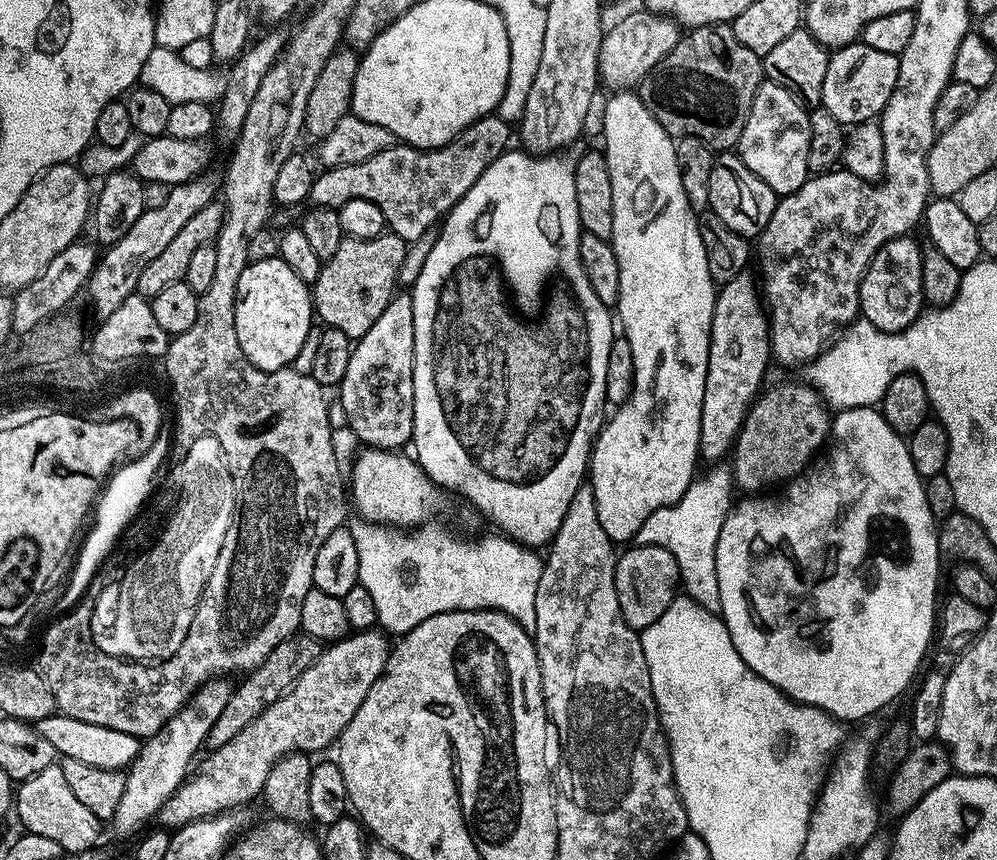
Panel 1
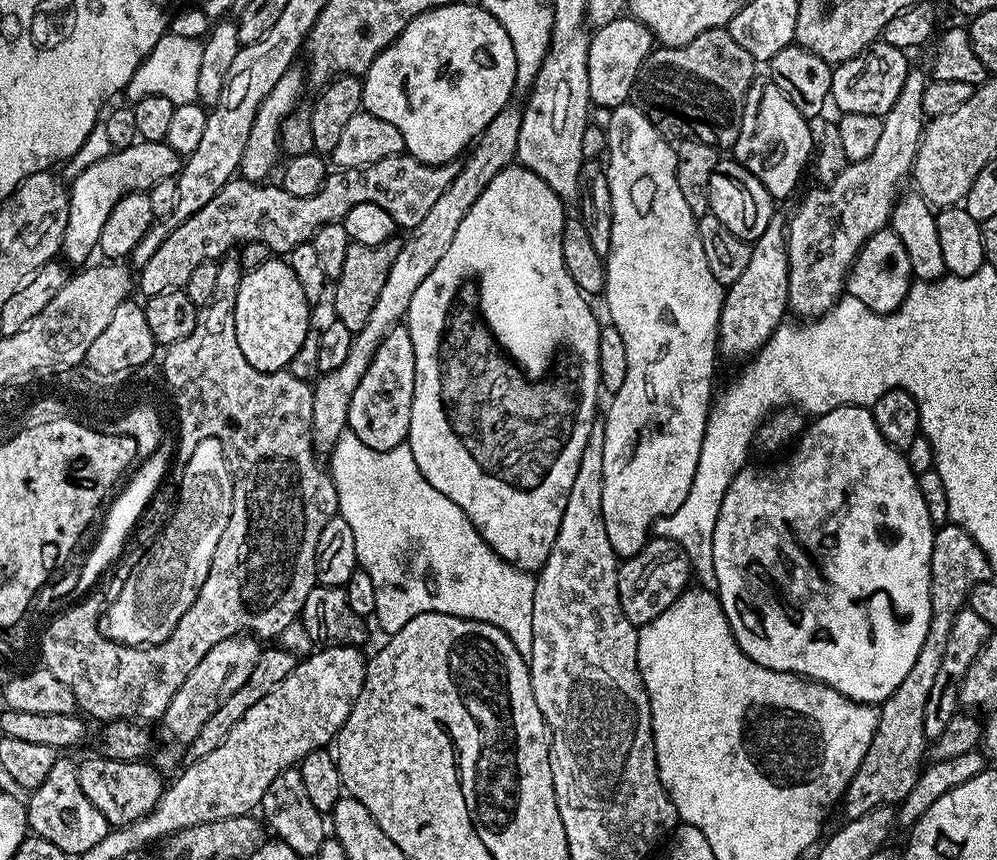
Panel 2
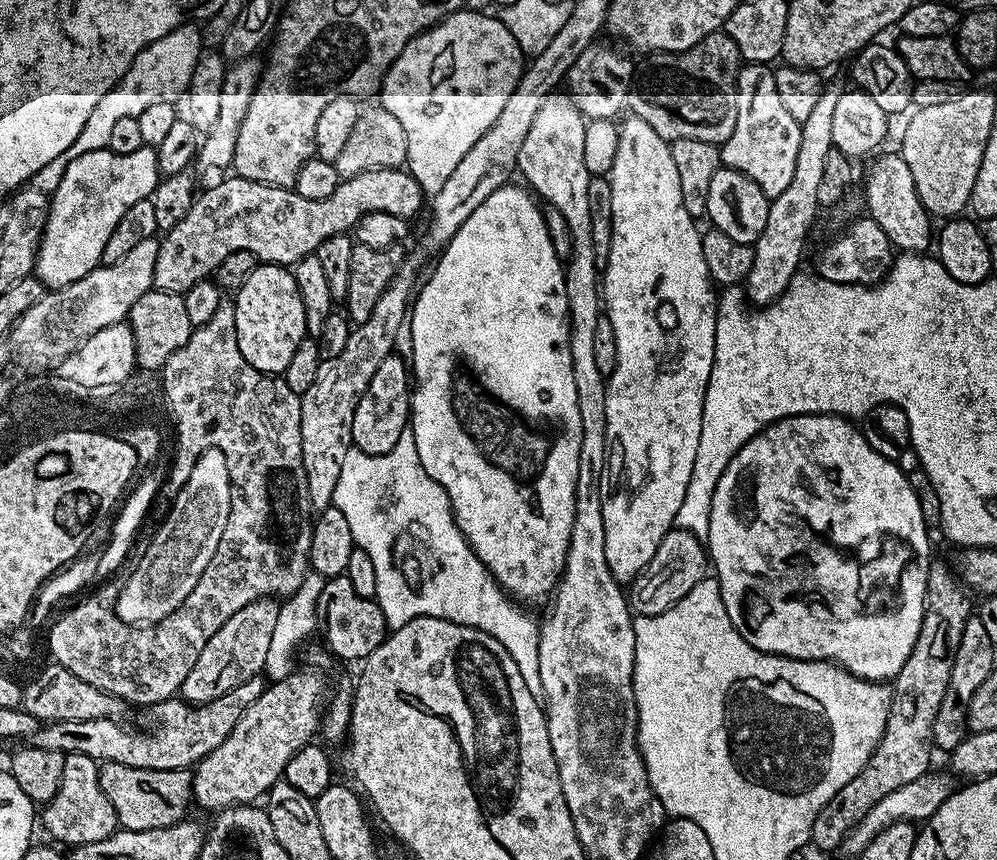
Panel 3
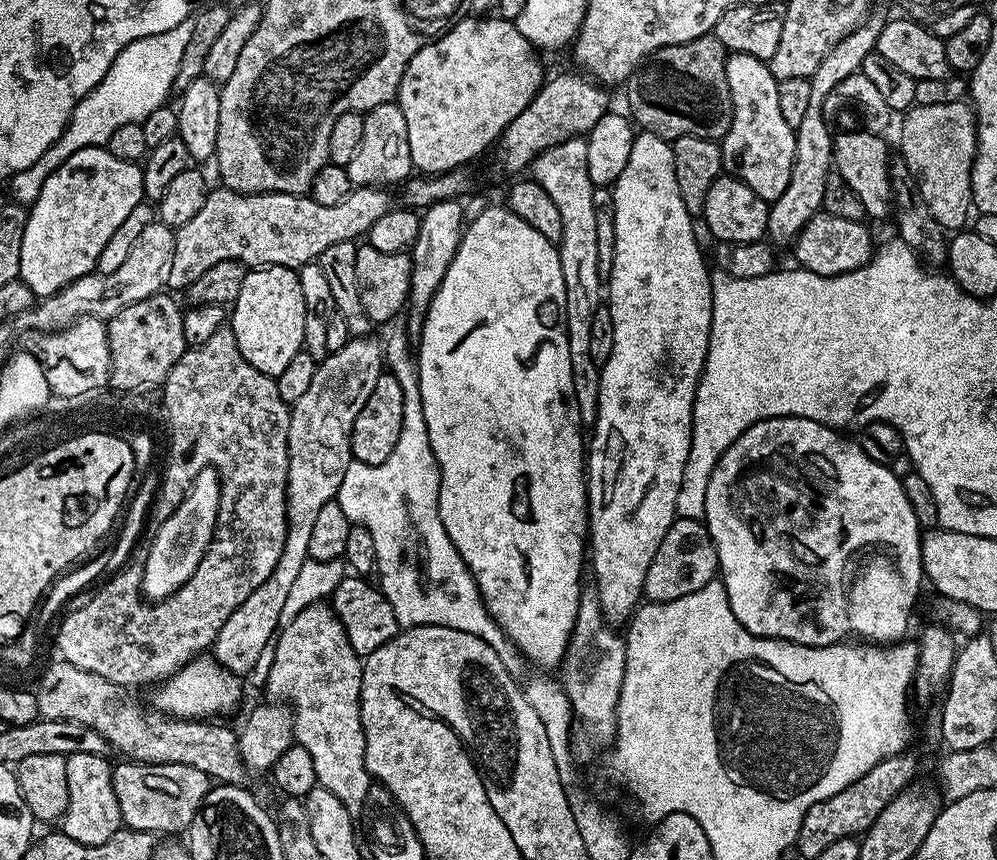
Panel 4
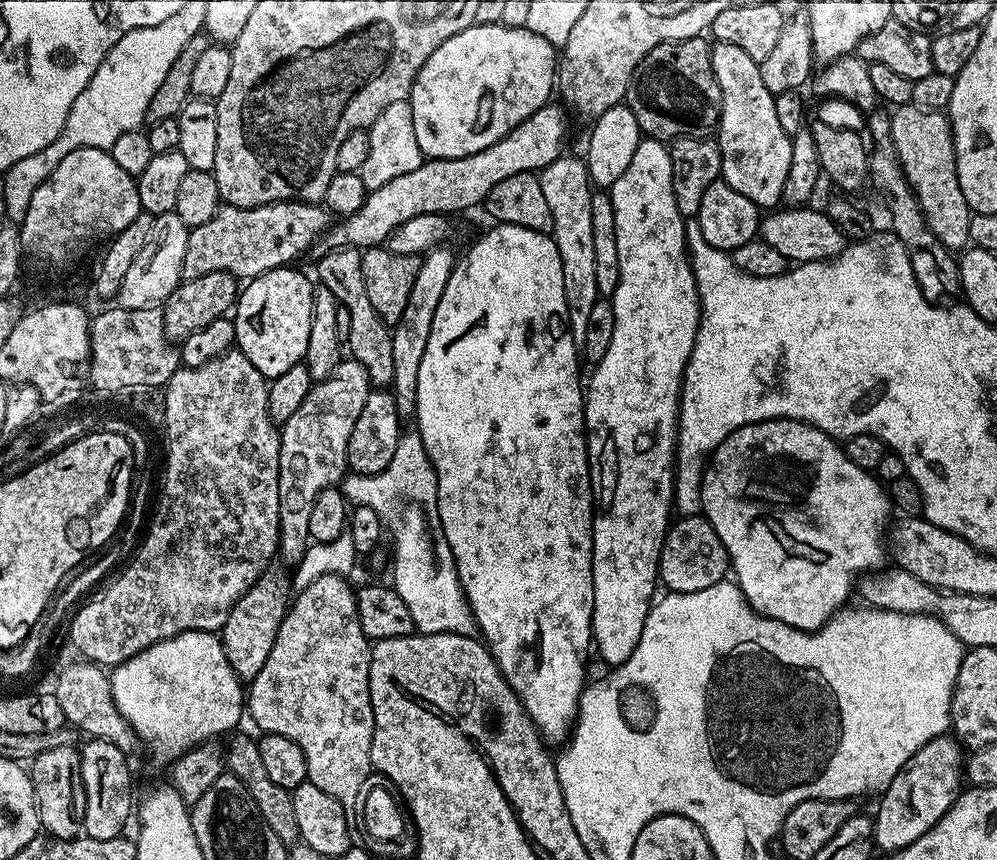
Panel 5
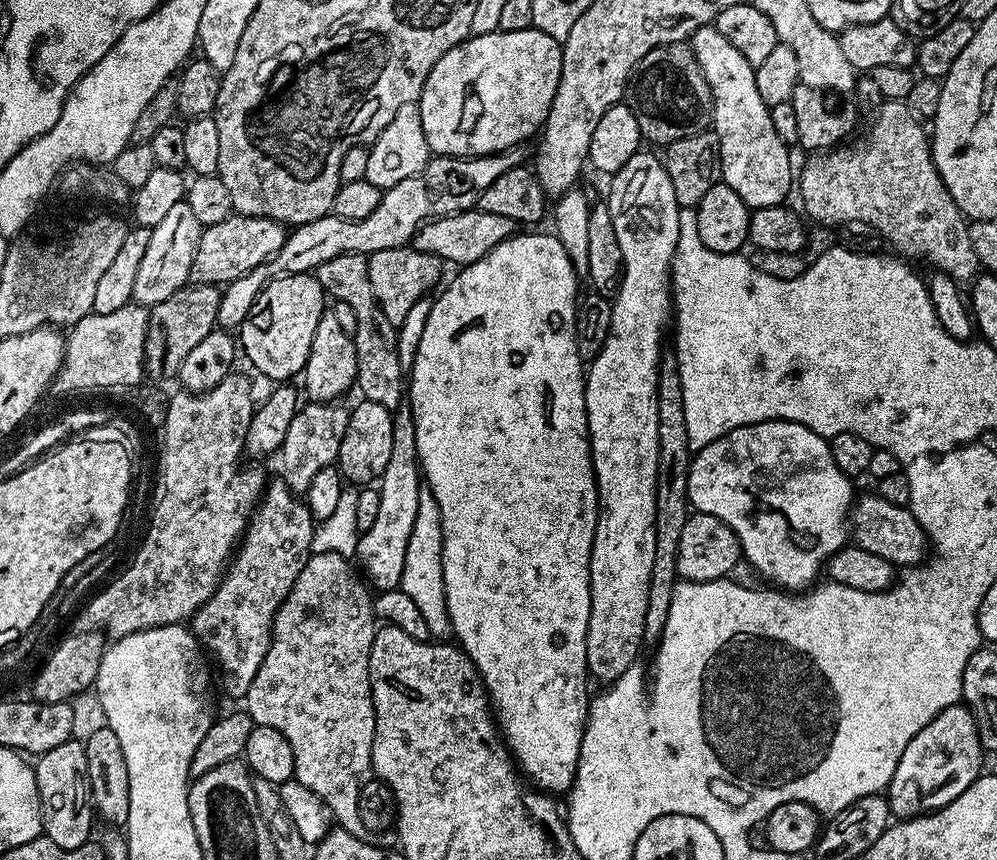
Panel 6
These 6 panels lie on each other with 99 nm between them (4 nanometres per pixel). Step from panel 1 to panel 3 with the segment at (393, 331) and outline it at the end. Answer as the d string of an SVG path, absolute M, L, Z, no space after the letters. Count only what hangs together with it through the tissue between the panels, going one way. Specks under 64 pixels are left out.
M397 354L384 358L354 410L351 434L354 447L368 455L386 455L392 451L402 430L410 424L412 389L409 361Z

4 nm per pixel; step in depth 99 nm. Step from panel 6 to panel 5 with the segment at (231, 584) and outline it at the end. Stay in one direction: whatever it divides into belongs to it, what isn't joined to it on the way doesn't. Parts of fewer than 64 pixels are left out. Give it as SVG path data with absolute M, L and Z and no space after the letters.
M268 570L260 576L230 610L222 629L222 639L226 658L241 682L251 682L266 666L266 658L270 658L270 650L276 641L280 623L290 607L290 584L287 579L275 576Z

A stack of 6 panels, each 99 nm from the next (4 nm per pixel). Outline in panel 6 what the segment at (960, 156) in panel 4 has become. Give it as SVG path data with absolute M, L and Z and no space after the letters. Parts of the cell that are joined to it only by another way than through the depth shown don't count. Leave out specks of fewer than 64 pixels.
M885 100L869 124L872 125L865 136L857 135L851 142L813 155L809 159L812 161L801 172L799 169L798 192L800 188L800 196L804 199L803 215L809 221L817 220L820 224L833 226L866 222L866 226L874 226L887 243L889 240L901 257L925 260L933 264L935 271L944 272L957 282L971 281L980 268L980 259L974 254L974 246L970 242L969 221L950 196L950 190L946 190L946 182L942 182L934 166L929 129L912 117L912 111L902 100Z

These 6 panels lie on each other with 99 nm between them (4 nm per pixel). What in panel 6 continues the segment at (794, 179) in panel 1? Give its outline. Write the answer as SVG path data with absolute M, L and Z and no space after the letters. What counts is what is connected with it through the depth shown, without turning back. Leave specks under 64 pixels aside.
M714 26L700 28L690 38L692 52L698 58L698 66L702 66L702 74L706 78L706 82L712 91L712 128L716 133L718 142L720 143L720 174L723 183L730 186L730 190L734 190L734 194L738 194L738 198L742 198L742 202L746 202L749 209L755 210L758 208L765 208L766 206L774 206L775 204L784 204L787 201L788 191L793 191L794 188L794 168L792 172L792 160L788 157L790 152L789 145L782 142L782 138L778 138L778 130L774 130L774 122L772 121L772 114L770 105L762 98L762 94L758 94L758 82L756 81L756 69L750 63L746 62L746 58L742 58L742 53L734 46L730 46L730 42L726 42L726 38L722 38L722 34L718 34L718 30Z

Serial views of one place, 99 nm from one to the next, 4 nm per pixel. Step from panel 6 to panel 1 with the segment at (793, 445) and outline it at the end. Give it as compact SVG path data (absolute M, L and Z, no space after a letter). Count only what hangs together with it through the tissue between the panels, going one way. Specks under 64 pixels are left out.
M845 408L837 411L827 452L828 456L821 455L787 485L788 496L756 494L751 498L744 498L724 519L722 534L718 534L717 542L718 589L721 591L719 615L730 630L730 638L738 654L742 654L746 666L750 666L754 674L766 678L770 686L774 686L796 703L809 704L829 712L838 721L849 722L848 720L864 720L867 716L874 715L879 708L884 708L891 700L898 699L906 688L913 687L921 671L920 663L927 652L929 655L934 629L938 624L936 587L940 584L942 553L938 520L932 515L930 503L927 502L925 481L918 474L918 470L914 470L907 443L902 442L902 437L893 430L890 422L886 422L881 412L867 408Z

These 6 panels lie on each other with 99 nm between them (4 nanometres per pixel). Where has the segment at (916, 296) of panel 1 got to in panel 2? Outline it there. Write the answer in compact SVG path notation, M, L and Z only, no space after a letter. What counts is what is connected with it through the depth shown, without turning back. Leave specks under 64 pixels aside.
M887 227L875 232L856 256L856 261L848 272L846 292L847 295L858 298L858 302L866 302L866 306L875 312L896 312L902 306L913 283L906 246L902 246L902 238L898 238L898 234L894 234L891 227Z

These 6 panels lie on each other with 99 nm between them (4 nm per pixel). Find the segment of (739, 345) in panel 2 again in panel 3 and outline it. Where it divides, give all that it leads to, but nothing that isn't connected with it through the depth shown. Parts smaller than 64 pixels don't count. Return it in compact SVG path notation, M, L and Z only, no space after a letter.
M825 87L810 118L806 118L806 122L800 125L802 142L798 142L794 175L790 177L790 182L786 185L786 190L782 190L782 194L771 197L766 226L762 226L762 234L752 245L754 266L750 266L746 281L746 296L753 305L767 306L774 303L801 271L800 259L803 258L804 247L808 244L808 231L811 230L816 215L821 215L822 212L818 202L818 189L826 157L830 155L834 142L834 105L837 104L840 94L839 87Z

